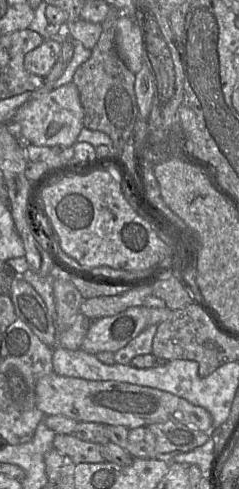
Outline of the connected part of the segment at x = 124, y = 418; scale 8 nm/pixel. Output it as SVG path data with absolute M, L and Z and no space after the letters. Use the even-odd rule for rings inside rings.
M52 372L39 378L35 386L36 406L45 416L64 415L77 422L122 425L128 429L173 421L204 432L213 429L213 418L203 407L159 389L117 381L91 381Z

